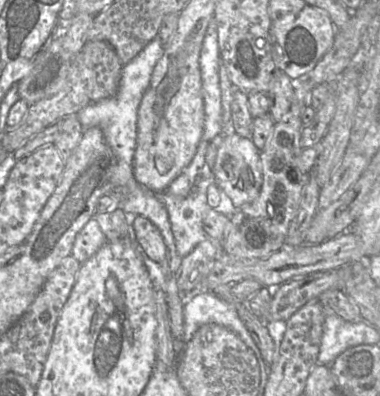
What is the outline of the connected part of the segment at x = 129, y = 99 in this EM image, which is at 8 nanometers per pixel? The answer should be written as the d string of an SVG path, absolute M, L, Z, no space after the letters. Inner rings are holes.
M156 36L130 62L123 66L118 91L113 97L89 103L77 113L83 129L99 127L118 160L129 164L131 168L133 168L137 144L139 105L149 87L153 70L164 52L165 48L160 37Z

